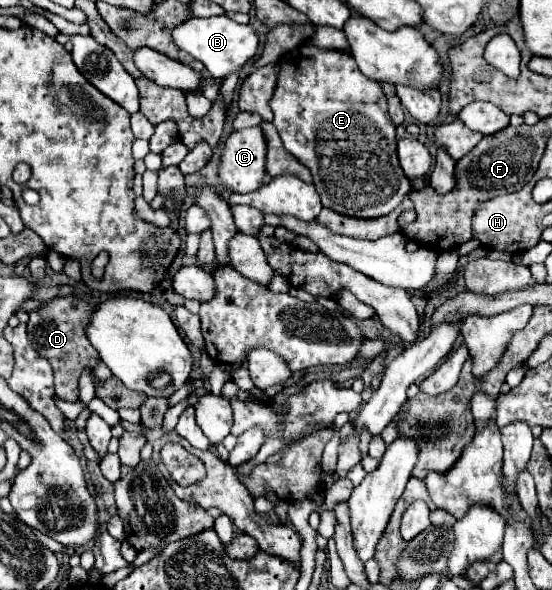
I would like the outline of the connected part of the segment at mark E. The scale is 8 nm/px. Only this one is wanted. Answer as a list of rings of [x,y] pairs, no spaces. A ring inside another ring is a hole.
[[[309,41],[285,53],[279,59],[277,87],[271,99],[273,125],[277,127],[285,149],[313,173],[313,185],[321,195],[323,207],[351,217],[381,217],[393,211],[411,189],[397,159],[395,125],[387,113],[387,101],[381,83],[365,77],[353,57],[341,49],[321,49]]]

